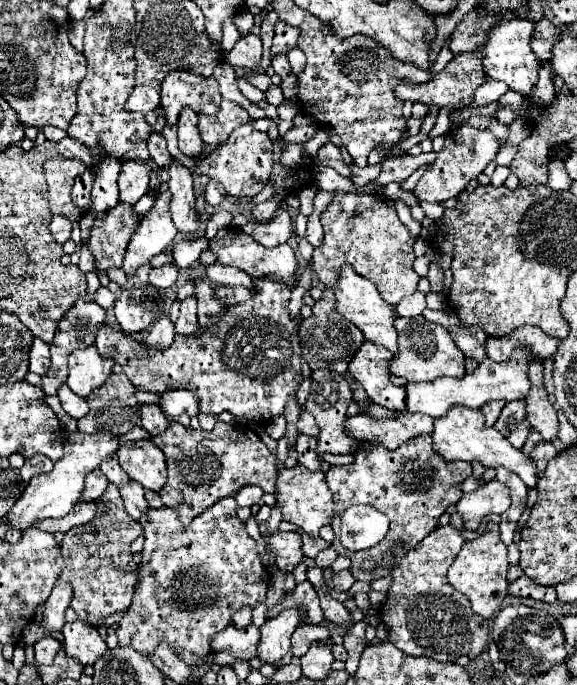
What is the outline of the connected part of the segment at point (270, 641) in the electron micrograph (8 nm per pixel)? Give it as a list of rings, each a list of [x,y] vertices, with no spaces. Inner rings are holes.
[[[285,609],[273,619],[267,619],[261,625],[261,643],[259,659],[263,663],[277,663],[291,649],[291,635],[299,627],[299,609]]]

